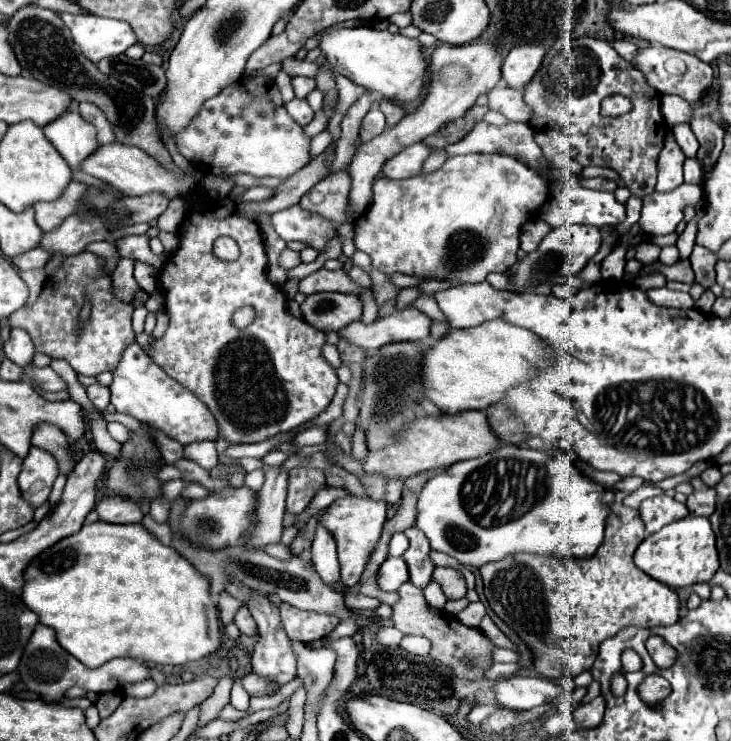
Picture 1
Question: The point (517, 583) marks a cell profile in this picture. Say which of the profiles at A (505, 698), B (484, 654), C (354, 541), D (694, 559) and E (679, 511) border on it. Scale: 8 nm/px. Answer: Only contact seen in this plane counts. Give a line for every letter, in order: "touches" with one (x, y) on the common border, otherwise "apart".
A: touches (546, 678)
B: apart
C: apart
D: touches (644, 571)
E: touches (642, 521)

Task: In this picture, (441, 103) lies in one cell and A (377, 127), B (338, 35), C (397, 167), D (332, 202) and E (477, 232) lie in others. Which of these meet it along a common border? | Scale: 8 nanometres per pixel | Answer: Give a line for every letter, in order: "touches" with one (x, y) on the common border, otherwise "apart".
A: touches (370, 139)
B: touches (427, 70)
C: touches (397, 153)
D: touches (350, 185)
E: touches (371, 197)

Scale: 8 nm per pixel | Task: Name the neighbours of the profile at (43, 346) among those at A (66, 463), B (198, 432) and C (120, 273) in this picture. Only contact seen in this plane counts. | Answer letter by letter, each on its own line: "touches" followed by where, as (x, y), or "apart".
A: apart
B: touches (120, 355)
C: touches (114, 296)

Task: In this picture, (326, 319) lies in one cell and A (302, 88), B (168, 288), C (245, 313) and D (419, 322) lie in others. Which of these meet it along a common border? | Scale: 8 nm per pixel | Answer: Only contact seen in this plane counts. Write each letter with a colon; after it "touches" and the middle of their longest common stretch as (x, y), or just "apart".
A: apart
B: touches (312, 326)
C: apart
D: touches (348, 324)

